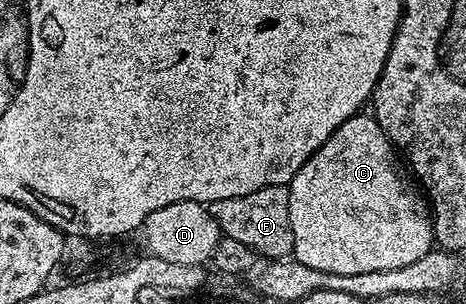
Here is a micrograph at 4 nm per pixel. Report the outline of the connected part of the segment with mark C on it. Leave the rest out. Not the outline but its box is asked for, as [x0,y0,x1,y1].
[287,115,435,275]

